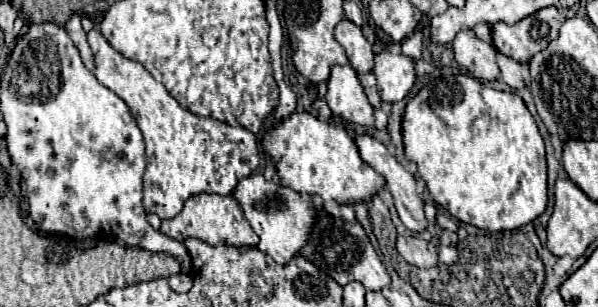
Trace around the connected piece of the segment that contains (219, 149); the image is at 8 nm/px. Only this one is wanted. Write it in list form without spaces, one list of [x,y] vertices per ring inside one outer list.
[[[91,30],[87,38],[95,54],[97,80],[125,100],[143,132],[147,146],[143,206],[147,212],[153,212],[163,220],[175,218],[189,196],[201,192],[223,196],[233,194],[237,182],[259,166],[259,144],[249,130],[227,126],[213,118],[197,118],[181,108],[165,86],[143,68],[143,64],[121,56],[99,30]]]

